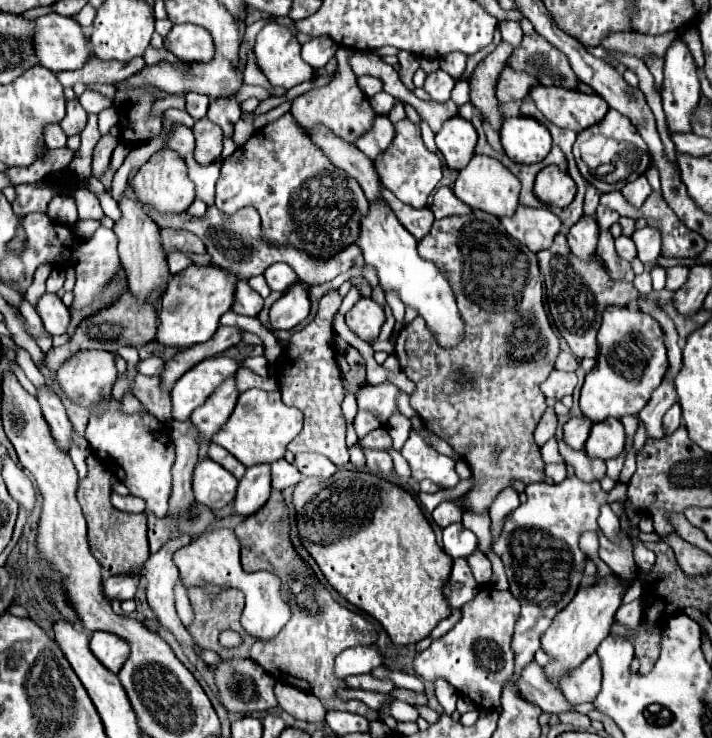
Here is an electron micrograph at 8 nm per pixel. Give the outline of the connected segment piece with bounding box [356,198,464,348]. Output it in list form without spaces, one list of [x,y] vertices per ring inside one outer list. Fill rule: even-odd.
[[[384,198],[370,202],[368,214],[364,214],[360,220],[360,234],[356,238],[356,244],[362,250],[364,262],[378,270],[380,286],[384,290],[396,290],[404,304],[414,306],[418,310],[418,316],[426,320],[428,328],[434,332],[442,348],[456,346],[456,342],[462,338],[464,326],[456,308],[452,288],[432,262],[418,256],[416,238],[400,224],[394,210]]]

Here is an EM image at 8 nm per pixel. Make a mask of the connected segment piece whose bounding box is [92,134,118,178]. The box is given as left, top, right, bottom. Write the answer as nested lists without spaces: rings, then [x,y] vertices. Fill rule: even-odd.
[[[104,134],[104,136],[98,140],[98,144],[96,144],[96,148],[94,148],[94,162],[92,162],[92,166],[94,166],[94,176],[96,176],[96,178],[100,178],[102,172],[108,168],[110,156],[112,156],[112,150],[116,148],[116,144],[118,144],[118,140],[116,140],[112,134]]]

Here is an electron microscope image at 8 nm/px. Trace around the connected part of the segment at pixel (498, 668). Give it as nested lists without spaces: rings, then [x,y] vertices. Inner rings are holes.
[[[492,584],[484,586],[474,600],[464,604],[460,622],[444,636],[436,638],[430,648],[420,652],[414,660],[414,670],[424,680],[444,678],[460,694],[468,696],[482,708],[500,706],[502,686],[514,672],[512,656],[512,634],[520,616],[518,600],[508,592],[494,590]]]

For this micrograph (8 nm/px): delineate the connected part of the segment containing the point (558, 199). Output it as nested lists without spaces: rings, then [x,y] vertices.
[[[546,166],[538,172],[534,182],[534,194],[548,206],[568,206],[576,196],[576,184],[568,172],[558,166]]]

